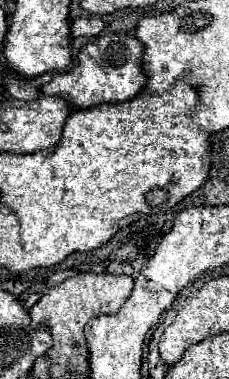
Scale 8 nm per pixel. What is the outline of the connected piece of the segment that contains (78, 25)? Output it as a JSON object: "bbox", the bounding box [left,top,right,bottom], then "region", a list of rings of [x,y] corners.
{"bbox":[71,17,104,38],"region":[[[79,17],[72,21],[71,38],[80,36],[95,37],[104,28],[104,22],[95,17]]]}

